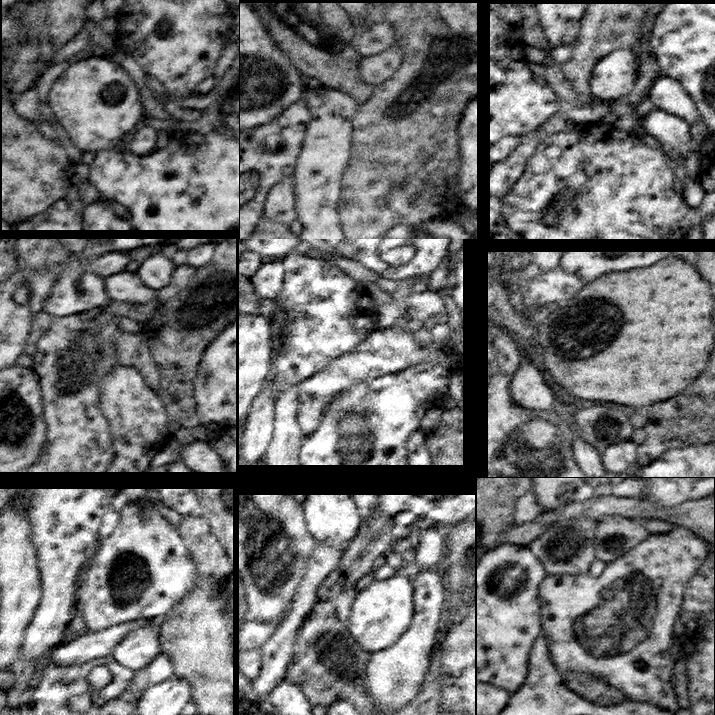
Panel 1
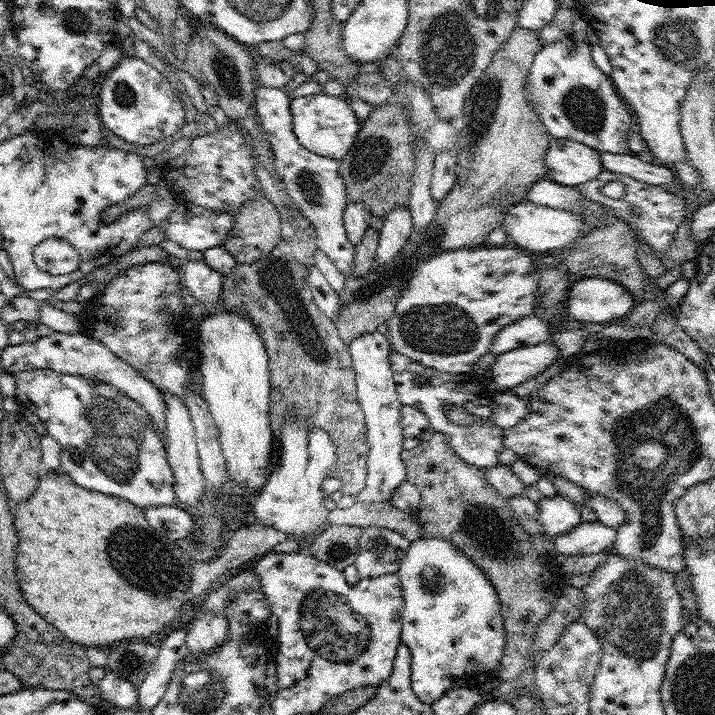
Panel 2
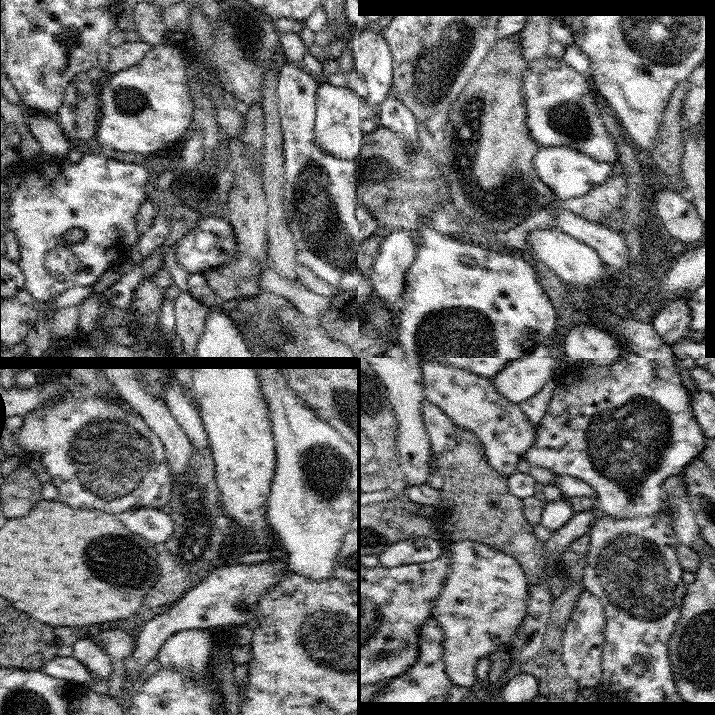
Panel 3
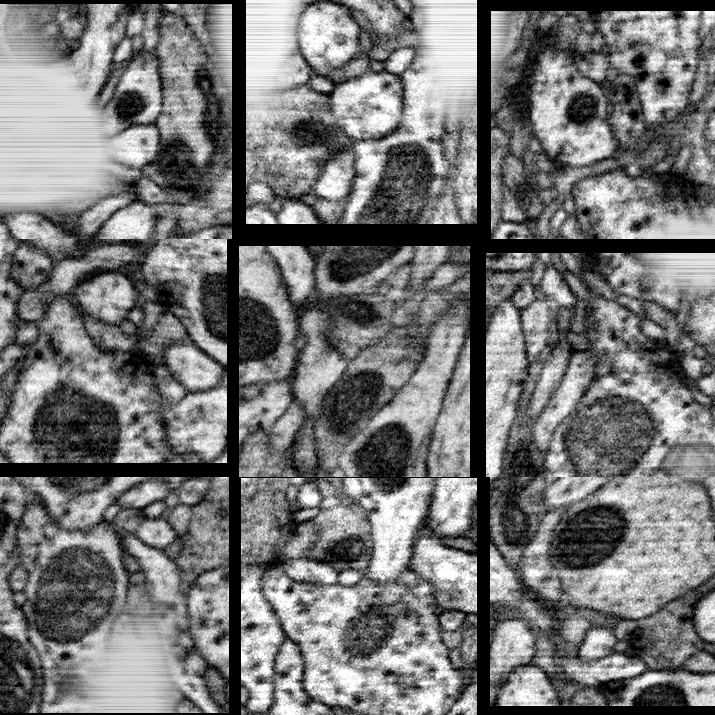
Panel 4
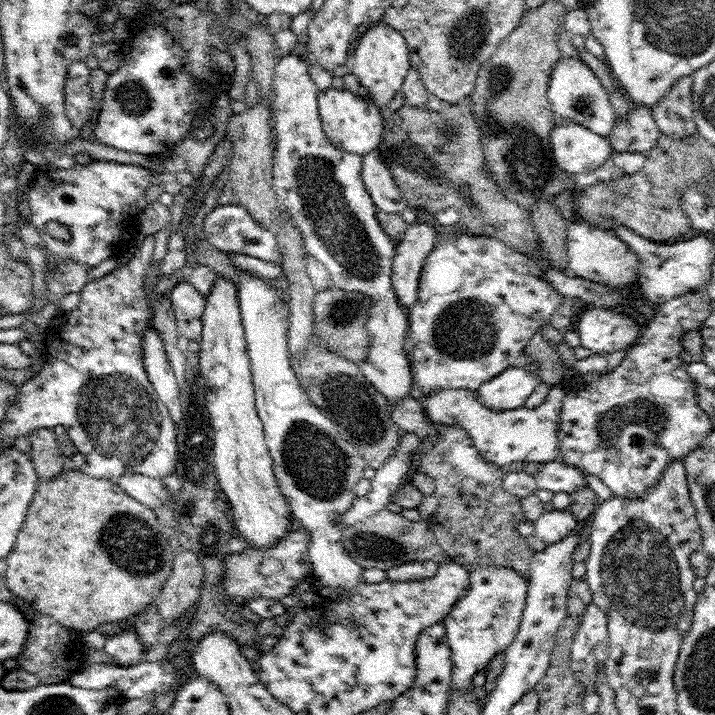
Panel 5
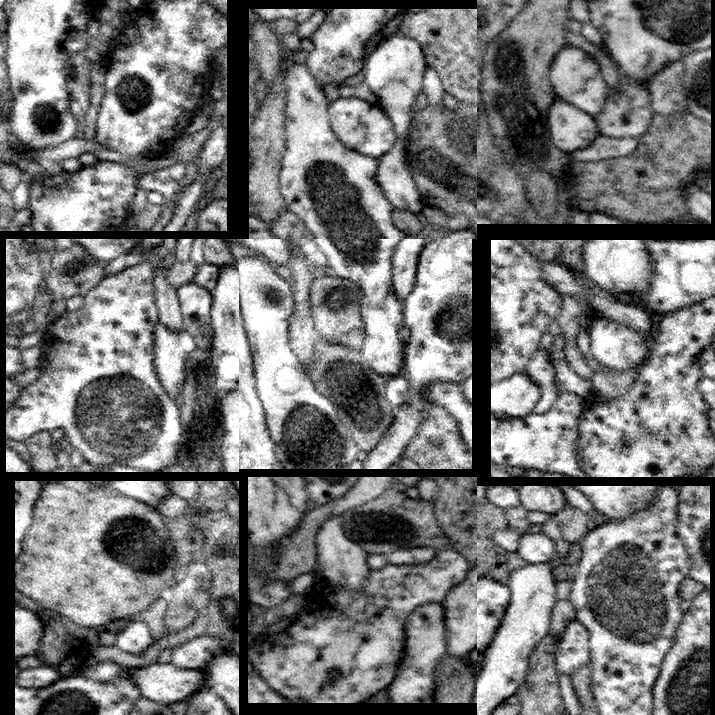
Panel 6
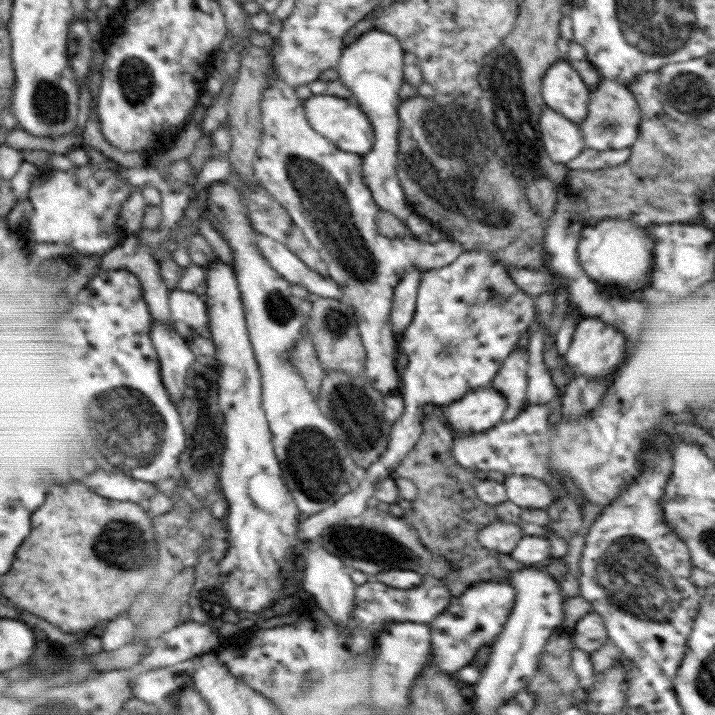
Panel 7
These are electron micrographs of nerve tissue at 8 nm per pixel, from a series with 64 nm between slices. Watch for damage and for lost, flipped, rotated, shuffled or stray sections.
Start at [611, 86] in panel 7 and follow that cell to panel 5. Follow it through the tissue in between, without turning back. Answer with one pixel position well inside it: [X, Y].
[638, 133]

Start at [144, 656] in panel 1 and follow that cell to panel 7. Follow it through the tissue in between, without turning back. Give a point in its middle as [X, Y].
[563, 140]

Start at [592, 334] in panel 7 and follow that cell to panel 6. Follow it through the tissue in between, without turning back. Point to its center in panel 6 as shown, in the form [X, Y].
[615, 346]

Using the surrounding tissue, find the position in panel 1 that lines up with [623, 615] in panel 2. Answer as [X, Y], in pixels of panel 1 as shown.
[88, 356]

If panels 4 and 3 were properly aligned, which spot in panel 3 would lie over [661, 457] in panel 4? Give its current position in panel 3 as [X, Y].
[55, 474]

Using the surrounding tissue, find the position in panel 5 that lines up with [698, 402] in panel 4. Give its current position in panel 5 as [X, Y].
[33, 379]

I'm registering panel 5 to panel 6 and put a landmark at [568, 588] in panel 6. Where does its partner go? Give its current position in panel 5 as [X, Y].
[583, 570]

